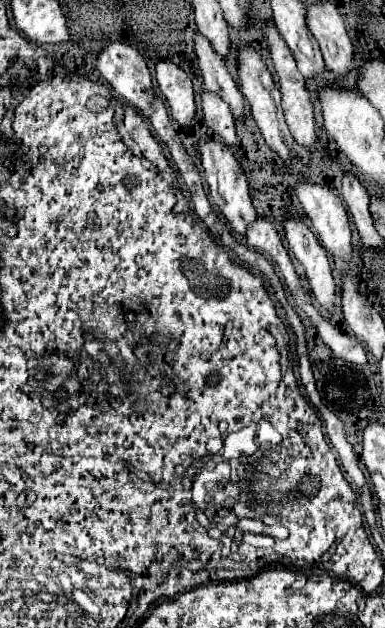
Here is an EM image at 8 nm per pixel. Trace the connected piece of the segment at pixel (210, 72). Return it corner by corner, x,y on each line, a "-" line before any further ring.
196,32
194,36
194,48
196,48
196,58
202,70
202,78
204,78
204,90
214,90
216,94
220,94
228,102
232,114
242,116
244,98
238,90
238,84
232,80
224,58
214,52
212,44
200,32

